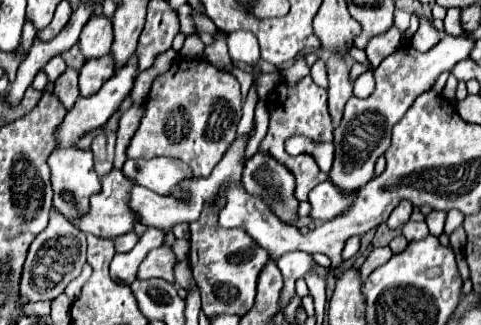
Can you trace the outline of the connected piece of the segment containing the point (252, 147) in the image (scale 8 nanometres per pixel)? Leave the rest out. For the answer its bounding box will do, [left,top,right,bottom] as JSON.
[245,100,269,158]

